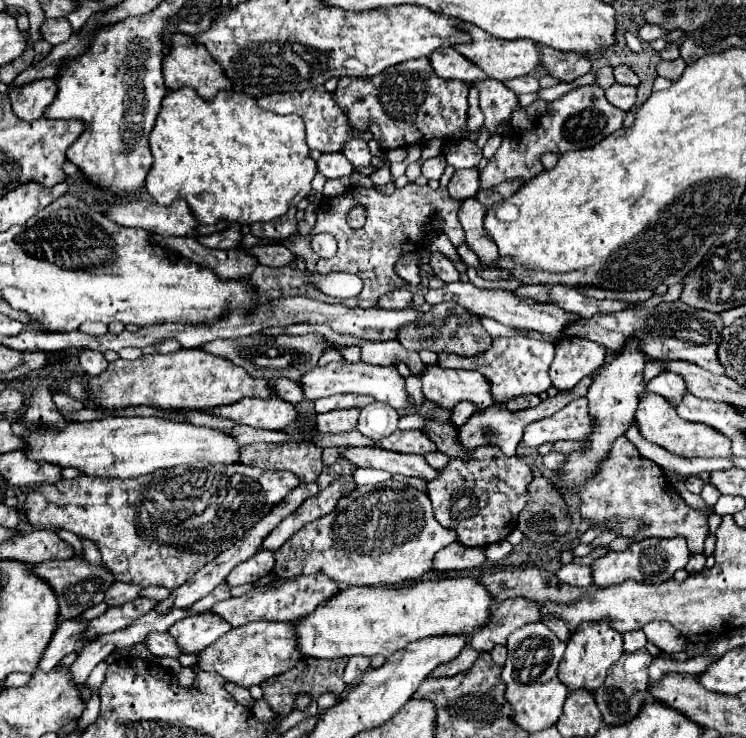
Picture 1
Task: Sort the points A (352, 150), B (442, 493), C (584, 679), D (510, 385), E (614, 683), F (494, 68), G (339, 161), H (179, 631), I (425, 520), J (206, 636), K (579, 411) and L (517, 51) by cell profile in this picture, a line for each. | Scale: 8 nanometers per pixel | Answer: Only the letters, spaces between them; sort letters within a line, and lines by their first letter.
A
B
C
D
E
F L
G
H J
I
K

